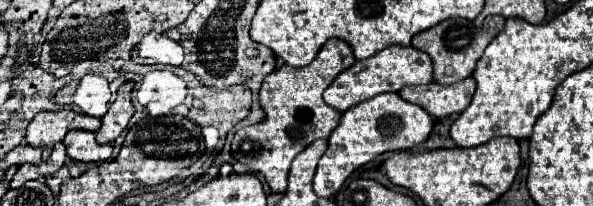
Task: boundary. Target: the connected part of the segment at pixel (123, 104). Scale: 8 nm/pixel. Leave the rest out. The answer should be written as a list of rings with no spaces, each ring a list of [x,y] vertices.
[[[125,82],[117,92],[117,100],[111,104],[109,112],[101,118],[103,124],[95,132],[99,144],[113,142],[125,130],[125,126],[129,124],[129,118],[135,112],[133,104],[131,104],[131,90],[133,90],[133,82]]]

